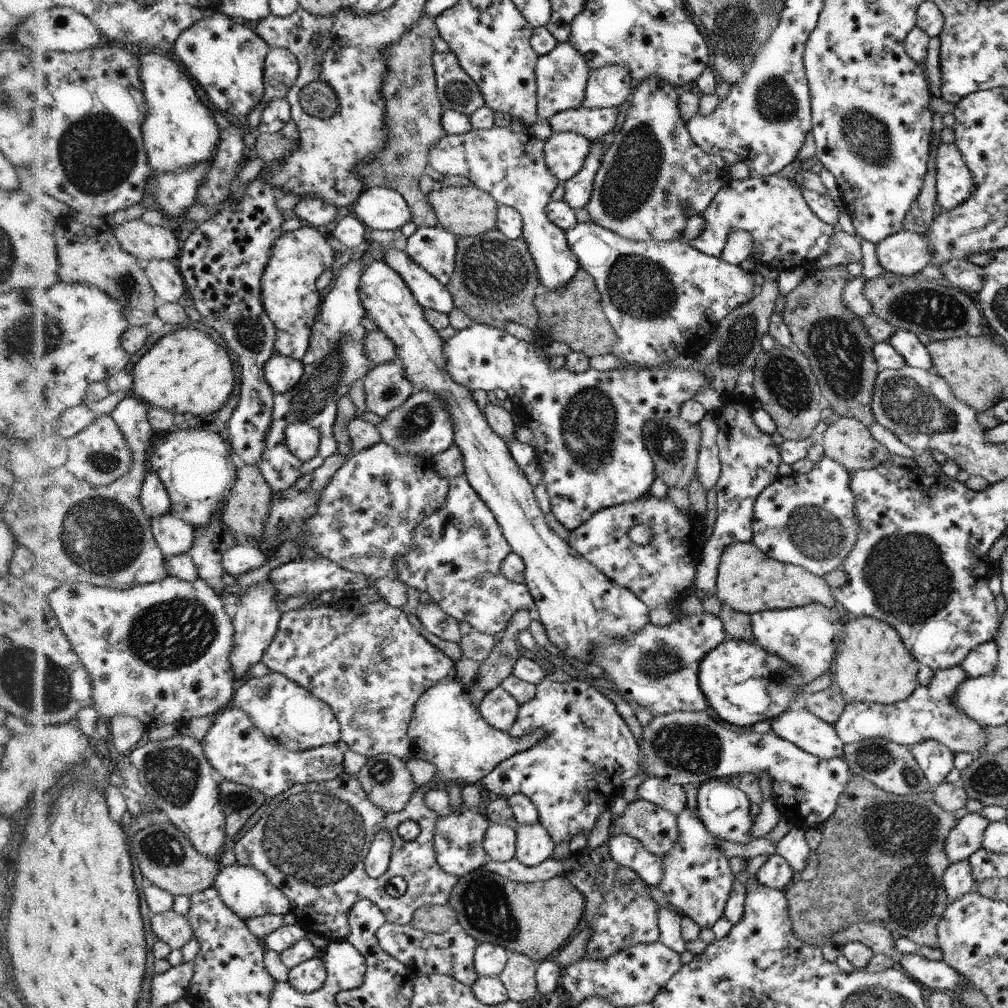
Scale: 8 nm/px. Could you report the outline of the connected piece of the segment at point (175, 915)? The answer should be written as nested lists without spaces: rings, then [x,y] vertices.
[[[175,909],[155,915],[152,918],[152,929],[159,939],[171,944],[174,949],[184,948],[195,937],[188,918]]]

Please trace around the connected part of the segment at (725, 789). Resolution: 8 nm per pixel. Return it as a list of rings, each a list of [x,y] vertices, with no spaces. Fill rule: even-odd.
[[[710,779],[697,786],[696,796],[697,815],[709,833],[718,840],[725,840],[731,843],[745,845],[751,842],[750,829],[753,827],[750,818],[750,805],[745,792],[742,792],[737,785],[722,779]]]

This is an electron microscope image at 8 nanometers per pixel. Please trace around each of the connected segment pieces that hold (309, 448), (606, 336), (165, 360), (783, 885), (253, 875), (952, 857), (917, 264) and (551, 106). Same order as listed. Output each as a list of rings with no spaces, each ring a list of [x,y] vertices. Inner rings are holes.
[[[297,422],[285,431],[285,443],[298,460],[309,461],[318,454],[319,432],[308,423]]]
[[[584,269],[578,270],[570,284],[563,289],[538,295],[535,306],[542,317],[536,330],[540,330],[543,341],[565,342],[572,351],[583,352],[589,358],[608,355],[613,350],[617,334],[605,315],[596,281]]]
[[[189,328],[178,329],[175,333],[160,339],[135,364],[133,375],[135,378],[134,395],[151,406],[174,411],[180,418],[202,417],[222,410],[232,398],[234,390],[236,390],[236,384],[238,384],[238,374],[236,374],[230,352],[224,346],[220,346],[206,332]]]
[[[771,855],[755,874],[756,880],[771,889],[784,891],[797,879],[797,871],[785,857]]]
[[[240,863],[231,867],[224,866],[221,874],[218,875],[215,887],[221,892],[226,904],[229,904],[230,908],[233,908],[234,912],[237,912],[246,922],[266,915],[285,915],[292,911],[289,897],[270,880],[269,876],[266,876],[265,872],[254,867],[247,867]]]
[[[964,812],[962,820],[953,828],[946,840],[945,848],[950,863],[968,859],[984,842],[986,828],[990,821],[981,813]]]
[[[904,229],[876,243],[875,249],[880,266],[897,275],[921,274],[934,252],[923,234]]]
[[[568,41],[557,43],[552,52],[537,60],[537,115],[546,120],[552,118],[557,112],[580,107],[582,99],[585,98],[590,72],[585,57],[573,45]]]

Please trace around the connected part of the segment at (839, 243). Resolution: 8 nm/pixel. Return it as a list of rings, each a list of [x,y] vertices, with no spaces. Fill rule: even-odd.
[[[837,228],[835,232],[834,244],[831,245],[829,252],[822,255],[814,262],[814,267],[825,269],[828,267],[842,265],[845,267],[851,262],[862,262],[862,247],[860,239]]]

